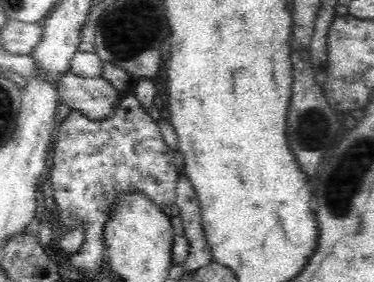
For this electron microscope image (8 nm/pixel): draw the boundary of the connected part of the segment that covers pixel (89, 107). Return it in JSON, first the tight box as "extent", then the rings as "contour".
{"extent":[57,71,120,121],"contour":[[[65,71],[57,79],[57,93],[69,110],[75,109],[89,120],[104,121],[115,114],[120,91],[103,76],[81,77]]]}

